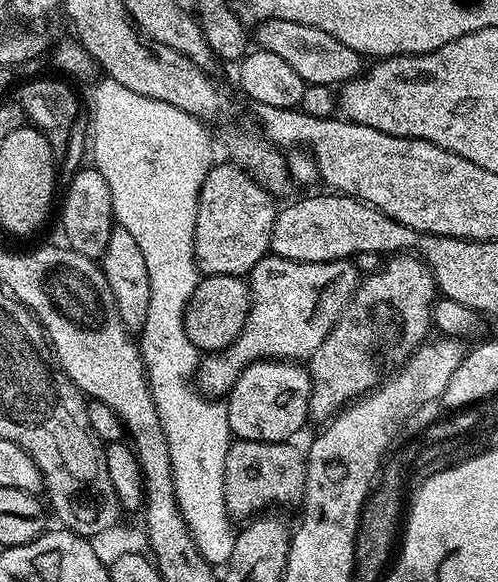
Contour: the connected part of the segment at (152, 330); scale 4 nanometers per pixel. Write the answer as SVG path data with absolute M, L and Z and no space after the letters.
M106 77L100 78L100 80L100 83L91 91L91 155L95 158L93 160L95 170L101 173L101 177L105 177L105 185L109 185L116 224L123 227L137 240L137 245L141 248L143 256L145 256L145 269L149 269L149 317L145 317L143 330L138 332L137 346L140 352L143 353L148 353L147 351L163 351L163 399L161 395L161 414L163 416L163 432L169 445L169 461L173 469L173 489L177 497L177 505L181 509L181 517L193 537L193 541L197 545L201 557L205 557L205 561L209 561L213 565L226 565L233 553L233 545L235 544L235 536L237 534L236 524L233 522L231 514L227 512L227 506L225 505L225 457L231 448L233 436L229 429L226 402L212 401L202 391L193 386L192 379L195 372L199 369L201 352L193 345L193 341L189 341L189 337L185 333L185 325L183 324L183 311L187 307L187 302L193 297L193 289L197 289L201 278L200 269L195 264L195 226L197 225L197 205L199 204L201 185L205 181L207 174L211 172L213 166L213 158L211 159L211 139L207 135L203 135L202 129L204 130L204 128L200 126L197 120L189 113L177 109L177 105L169 105L165 101L153 101L153 97L141 97L141 93L129 93L129 89L125 89L125 85L117 85L117 81Z

